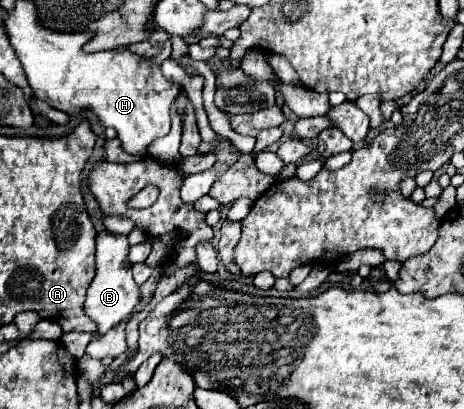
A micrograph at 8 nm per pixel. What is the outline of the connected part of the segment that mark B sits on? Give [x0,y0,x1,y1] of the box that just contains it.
[85,233,139,333]

